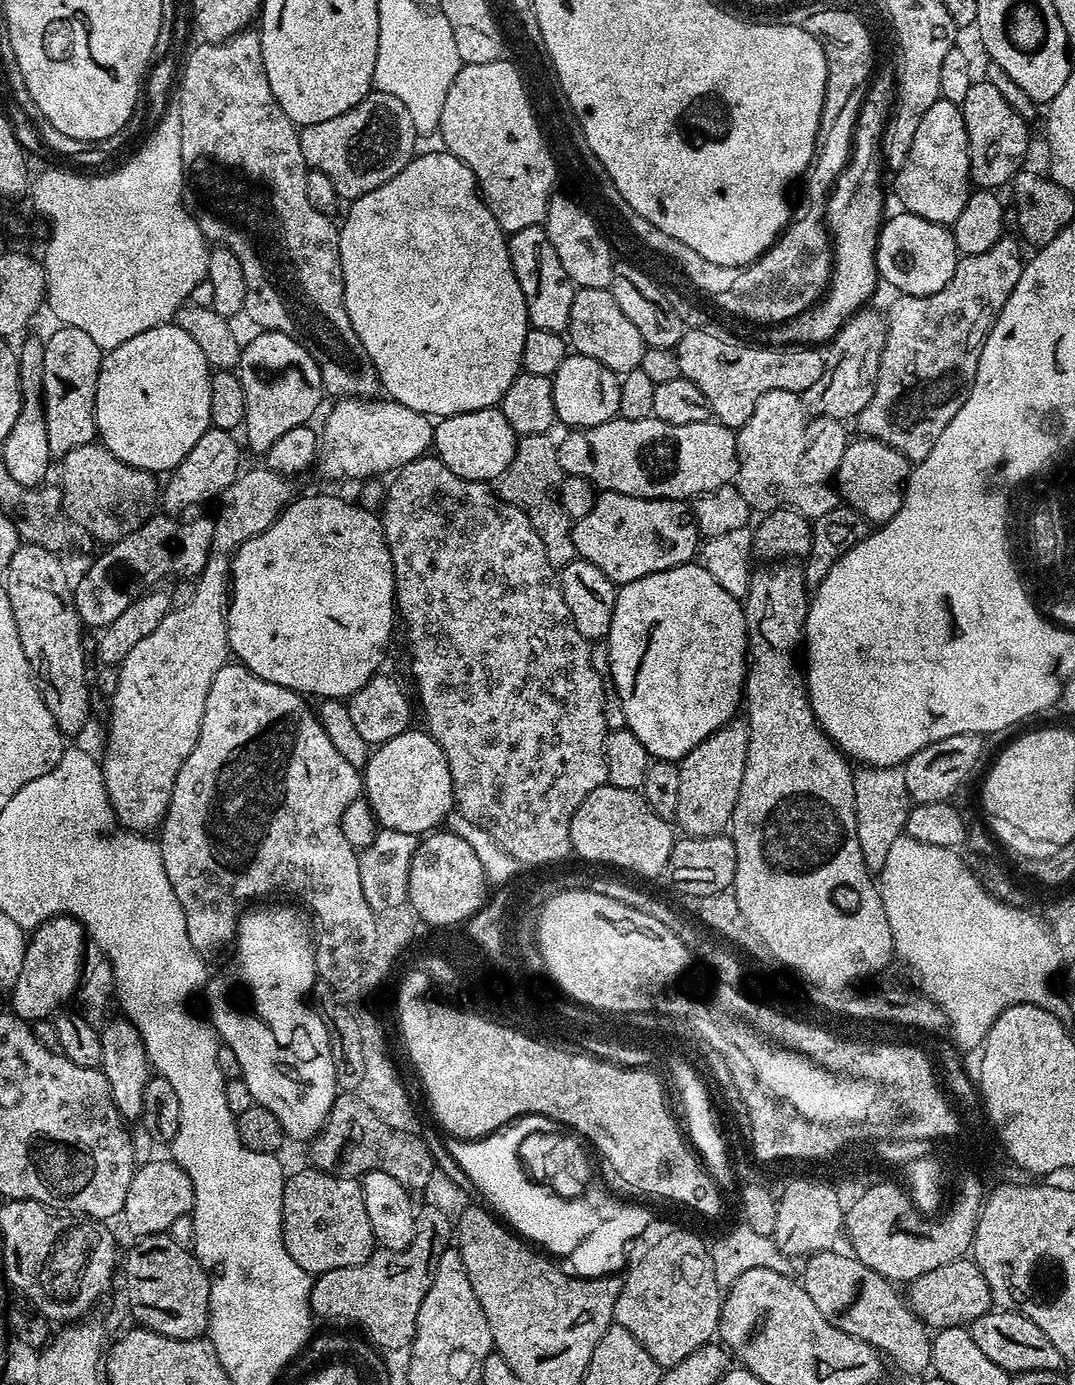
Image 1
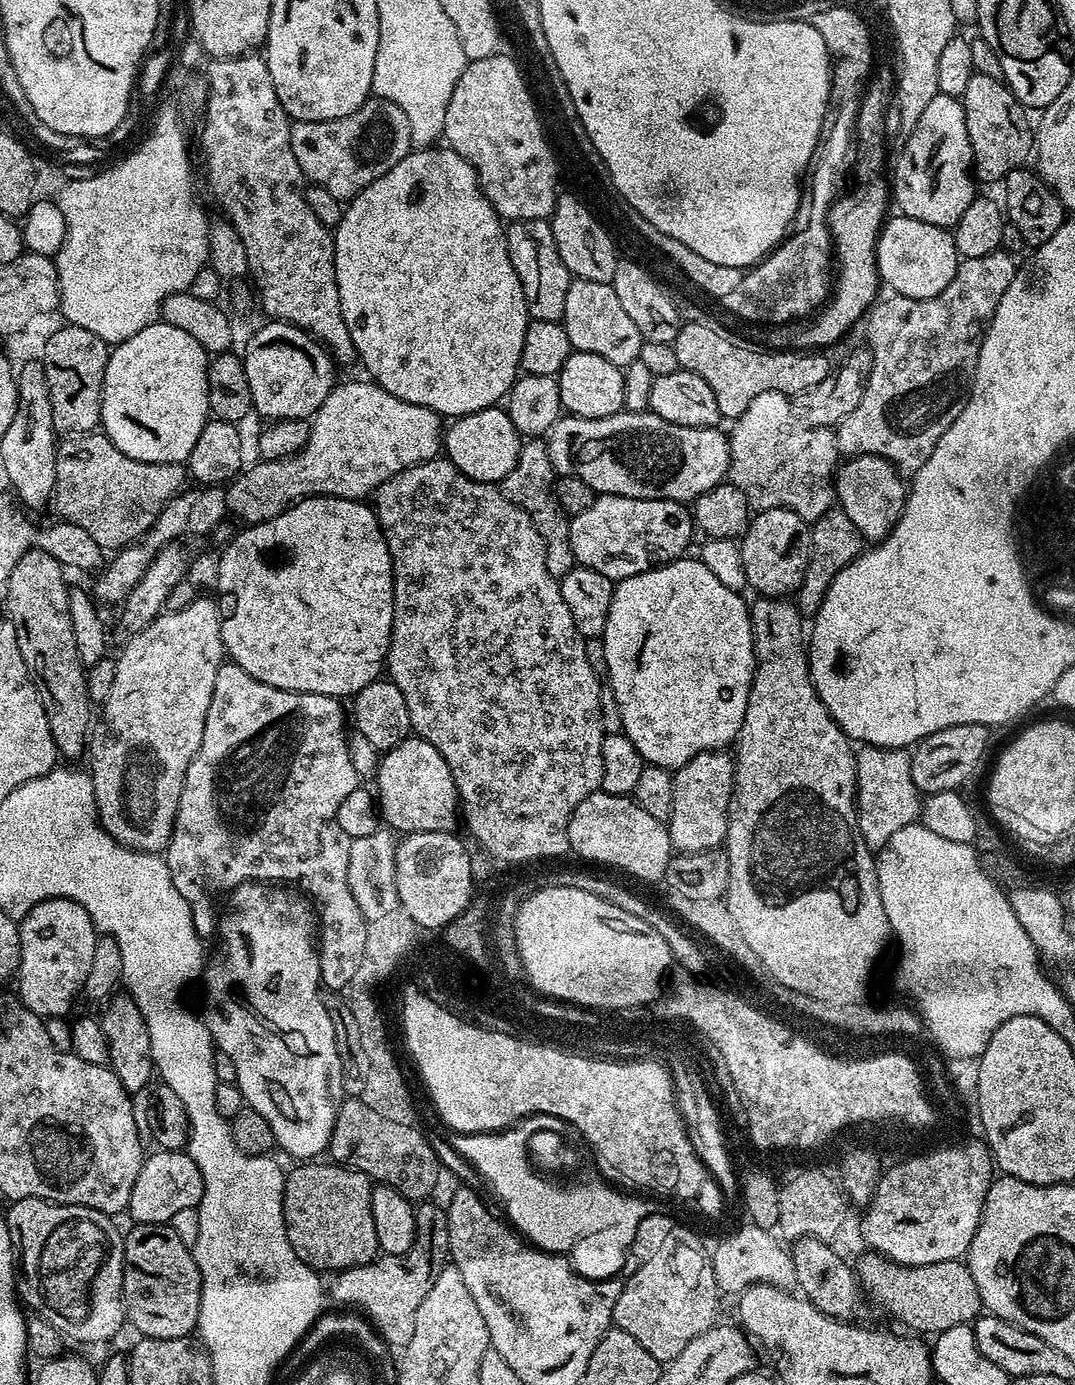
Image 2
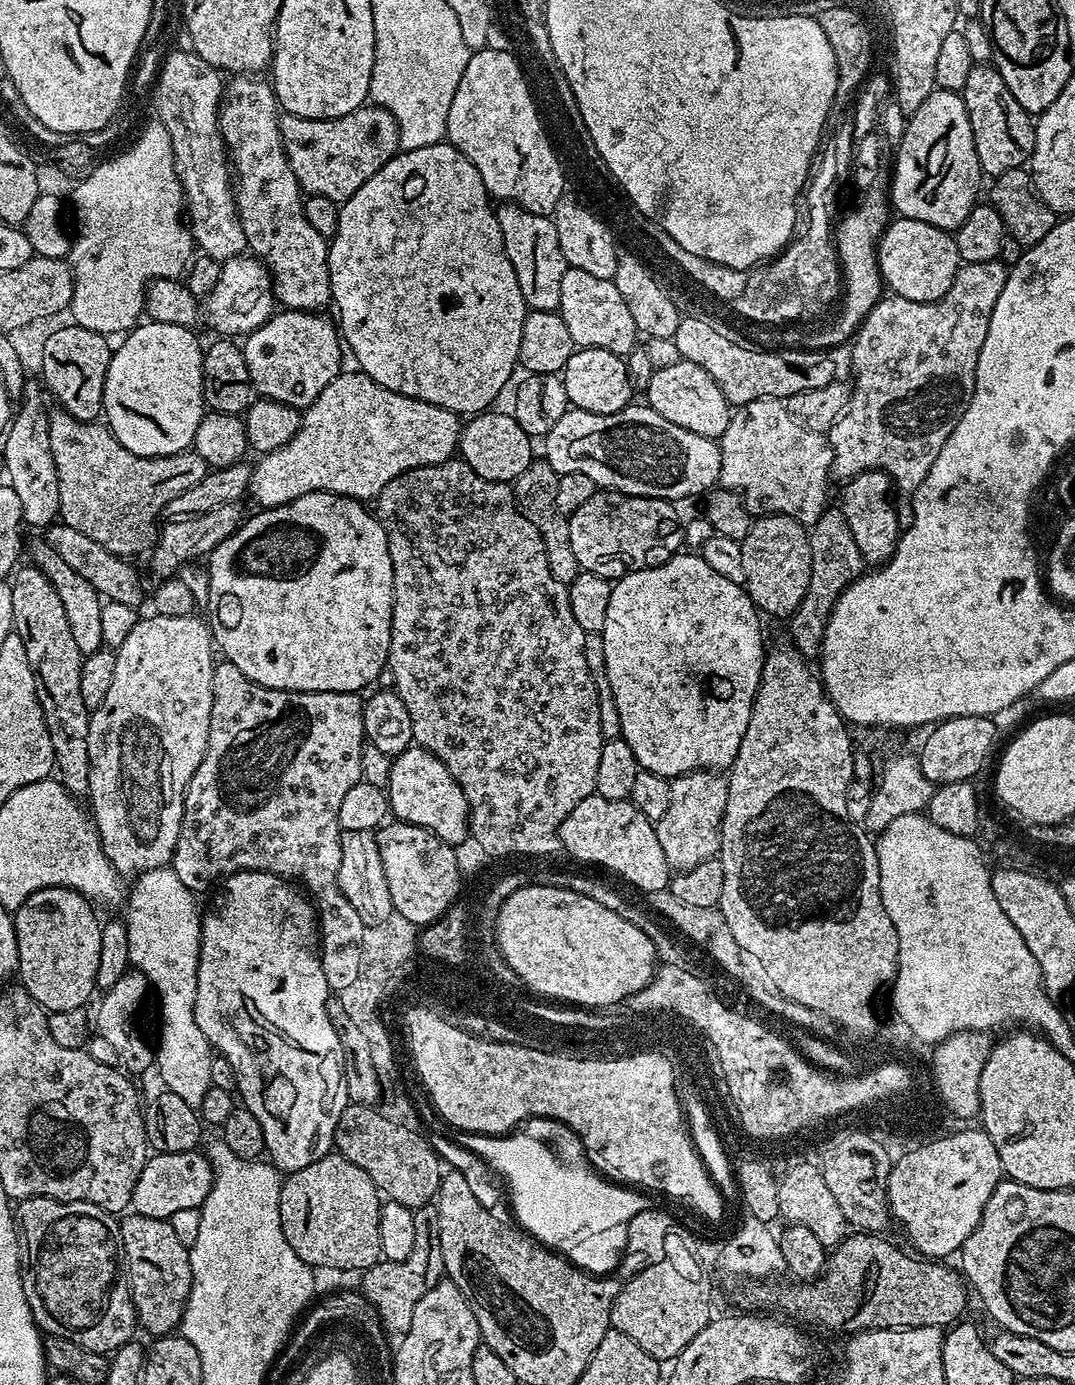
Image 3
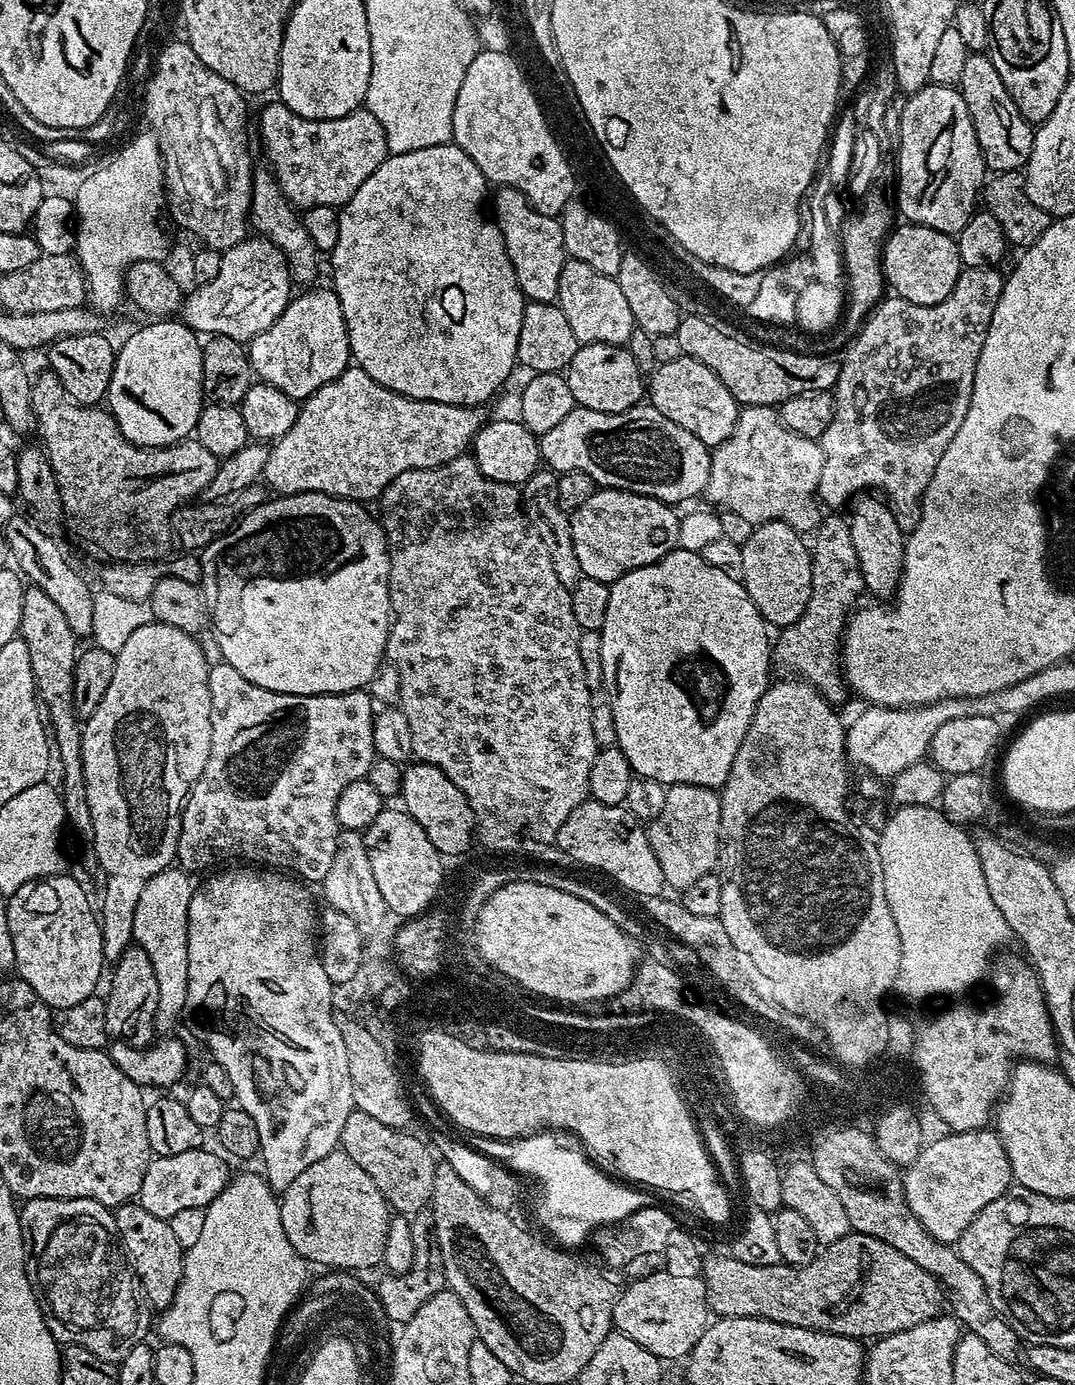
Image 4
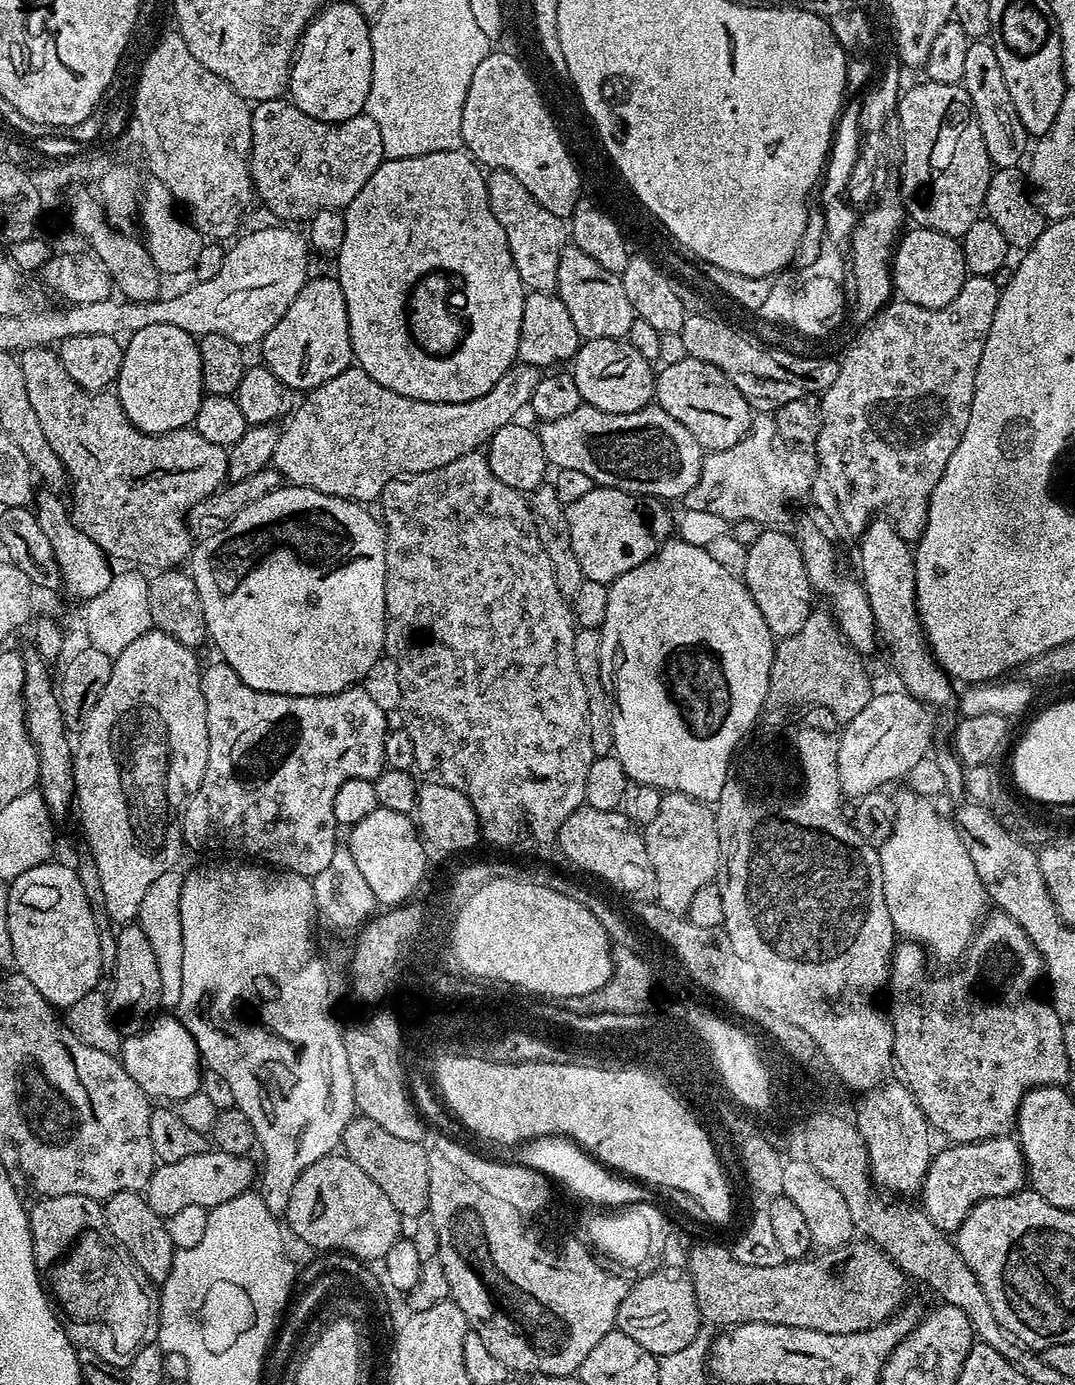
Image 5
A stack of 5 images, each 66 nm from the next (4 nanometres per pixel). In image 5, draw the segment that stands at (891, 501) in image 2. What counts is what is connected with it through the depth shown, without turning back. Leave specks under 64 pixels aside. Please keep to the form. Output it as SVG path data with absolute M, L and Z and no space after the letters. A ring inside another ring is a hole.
M873 518L860 535L858 547L858 579L866 590L879 639L892 651L892 668L900 679L899 687L933 710L946 707L951 700L953 703L953 681L936 661L920 625L920 611L916 608L916 558L909 541L901 538L891 520Z

